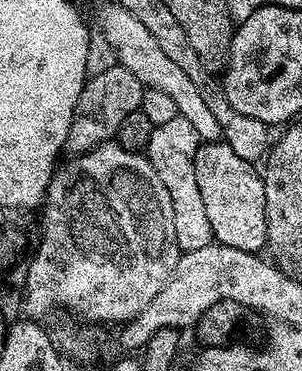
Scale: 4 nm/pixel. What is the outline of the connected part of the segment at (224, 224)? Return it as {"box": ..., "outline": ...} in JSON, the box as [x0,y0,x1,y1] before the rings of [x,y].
{"box":[195,141,267,252],"outline":[[[222,141],[218,143],[200,142],[195,150],[195,168],[197,169],[197,189],[201,189],[201,201],[205,201],[205,213],[209,216],[209,225],[214,242],[229,245],[242,251],[262,252],[267,245],[267,222],[265,221],[265,185],[262,174],[233,149]]]}

